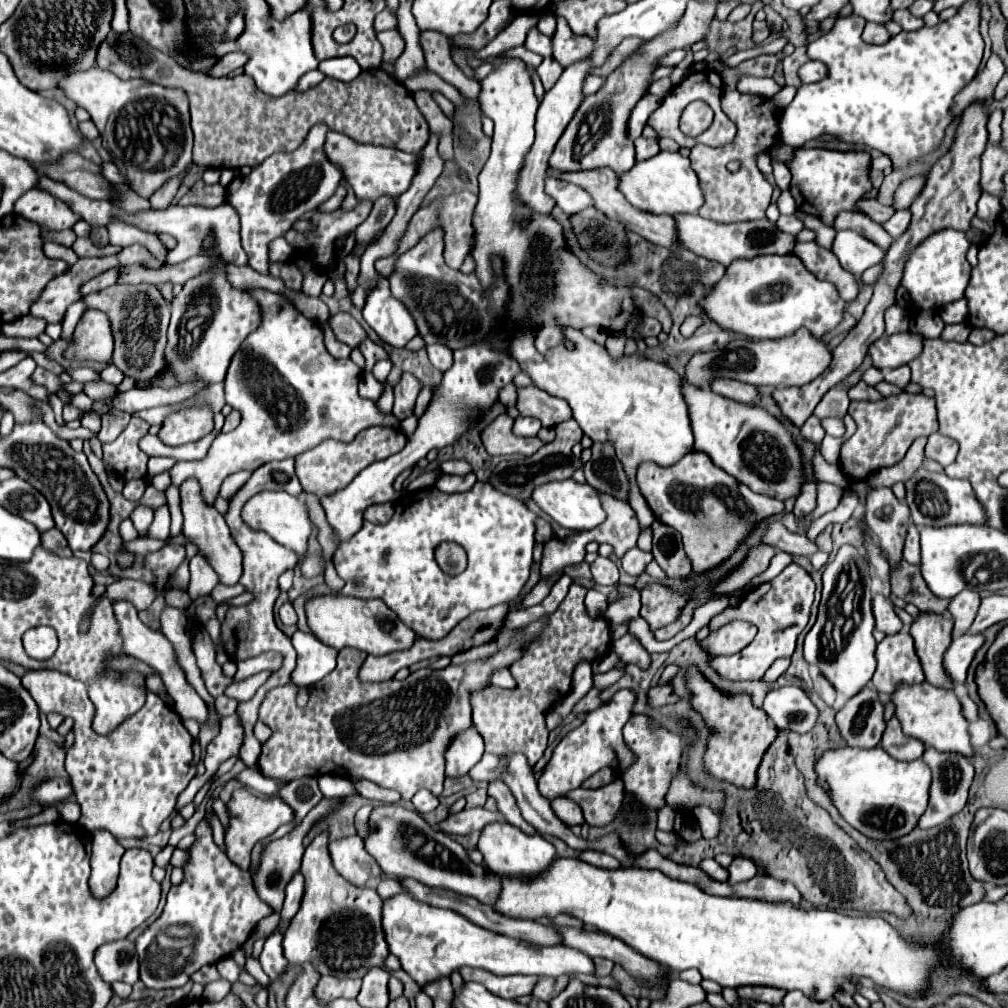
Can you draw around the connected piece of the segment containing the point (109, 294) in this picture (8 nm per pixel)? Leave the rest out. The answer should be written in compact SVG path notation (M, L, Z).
M115 284L111 288L91 292L83 296L87 308L95 308L107 314L111 322L111 332L115 340L113 366L117 366L125 376L135 378L135 388L153 388L153 378L163 372L165 346L167 346L167 326L169 326L169 302L161 296L155 284Z

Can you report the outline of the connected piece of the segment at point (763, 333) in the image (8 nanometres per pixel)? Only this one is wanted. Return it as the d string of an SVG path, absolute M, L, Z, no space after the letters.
M763 254L753 260L739 258L729 264L719 284L699 300L699 308L723 330L733 330L755 340L783 338L799 326L809 328L817 338L821 338L841 322L845 300L839 298L833 284L817 280L797 256Z

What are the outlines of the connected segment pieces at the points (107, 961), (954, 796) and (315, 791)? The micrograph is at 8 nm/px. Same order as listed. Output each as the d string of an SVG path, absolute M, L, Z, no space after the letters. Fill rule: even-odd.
M127 938L99 946L95 952L95 964L105 982L127 982L139 980L139 962L135 956L135 944Z
M935 748L925 750L923 762L931 768L933 778L929 788L929 806L919 820L919 828L931 828L935 824L941 824L943 820L949 820L955 812L963 810L967 802L967 790L973 780L973 764L967 756L961 756L957 752L937 752Z
M303 776L299 780L291 780L291 784L287 784L285 788L281 788L279 796L283 798L283 802L287 806L293 808L293 822L281 826L271 836L259 841L254 846L251 852L251 862L254 868L259 866L259 858L263 848L269 842L285 836L287 832L291 832L307 816L307 812L311 808L315 808L321 802L321 798L323 798L323 794L321 794L321 790L317 786L317 778L307 778L307 776Z

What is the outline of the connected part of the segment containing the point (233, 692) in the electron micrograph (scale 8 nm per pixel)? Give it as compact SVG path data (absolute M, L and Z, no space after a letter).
M271 672L253 674L253 676L249 676L249 678L241 682L232 684L224 693L229 696L229 698L237 700L237 702L245 702L245 700L249 700L249 698L257 692L257 688L269 678L269 674L271 674Z

